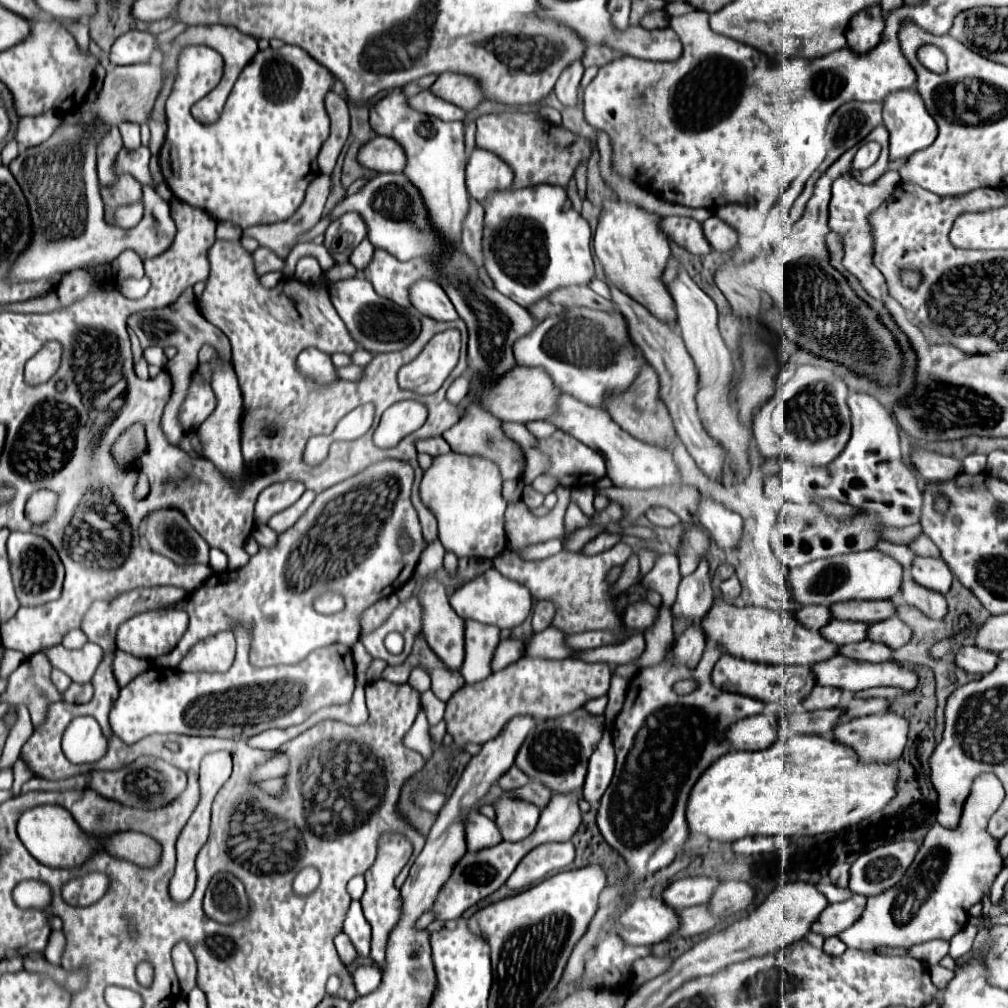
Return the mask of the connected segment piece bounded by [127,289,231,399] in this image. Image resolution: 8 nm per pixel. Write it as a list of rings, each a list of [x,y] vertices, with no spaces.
[[[185,289],[185,291],[181,293],[181,297],[179,297],[173,305],[169,305],[169,307],[163,307],[163,309],[147,309],[147,311],[133,313],[133,315],[127,319],[127,325],[129,325],[129,327],[133,329],[133,333],[137,335],[139,343],[141,343],[141,349],[147,349],[147,347],[151,347],[151,345],[177,347],[177,349],[179,349],[179,353],[177,353],[177,357],[173,359],[173,363],[167,363],[167,367],[165,367],[165,371],[171,375],[173,399],[183,399],[183,397],[185,397],[187,387],[189,387],[189,381],[191,381],[191,375],[193,375],[195,369],[197,369],[197,353],[199,353],[201,345],[209,343],[209,345],[215,347],[217,351],[221,351],[221,355],[223,355],[225,359],[229,359],[229,353],[231,353],[227,335],[223,335],[221,329],[217,329],[215,325],[211,325],[211,323],[199,313],[199,307],[197,307],[193,289]]]

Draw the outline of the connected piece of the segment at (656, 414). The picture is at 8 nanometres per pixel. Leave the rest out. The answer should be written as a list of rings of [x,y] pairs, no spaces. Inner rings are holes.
[[[651,365],[643,367],[643,373],[639,375],[639,379],[631,387],[631,391],[627,391],[625,395],[619,395],[619,397],[613,395],[607,399],[607,411],[609,411],[611,419],[615,419],[615,423],[619,423],[629,435],[633,435],[635,439],[639,439],[643,443],[649,443],[659,449],[675,449],[675,445],[679,443],[679,437],[675,435],[675,427],[671,423],[671,415],[669,415],[667,407],[661,403],[659,379]]]

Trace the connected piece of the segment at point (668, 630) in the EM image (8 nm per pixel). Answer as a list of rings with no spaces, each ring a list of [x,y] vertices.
[[[661,605],[659,607],[659,615],[657,615],[657,621],[647,629],[643,631],[645,635],[645,641],[647,641],[647,649],[645,653],[641,655],[641,659],[633,665],[619,665],[617,671],[619,675],[631,679],[635,675],[635,671],[643,669],[643,667],[649,667],[649,665],[657,665],[665,653],[673,647],[675,643],[675,637],[673,637],[673,617],[671,617],[671,609],[667,605]]]

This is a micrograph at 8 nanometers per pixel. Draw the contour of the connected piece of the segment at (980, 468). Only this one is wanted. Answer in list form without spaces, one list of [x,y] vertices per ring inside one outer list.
[[[969,455],[965,459],[965,471],[967,473],[983,473],[985,471],[985,457],[983,455]]]

